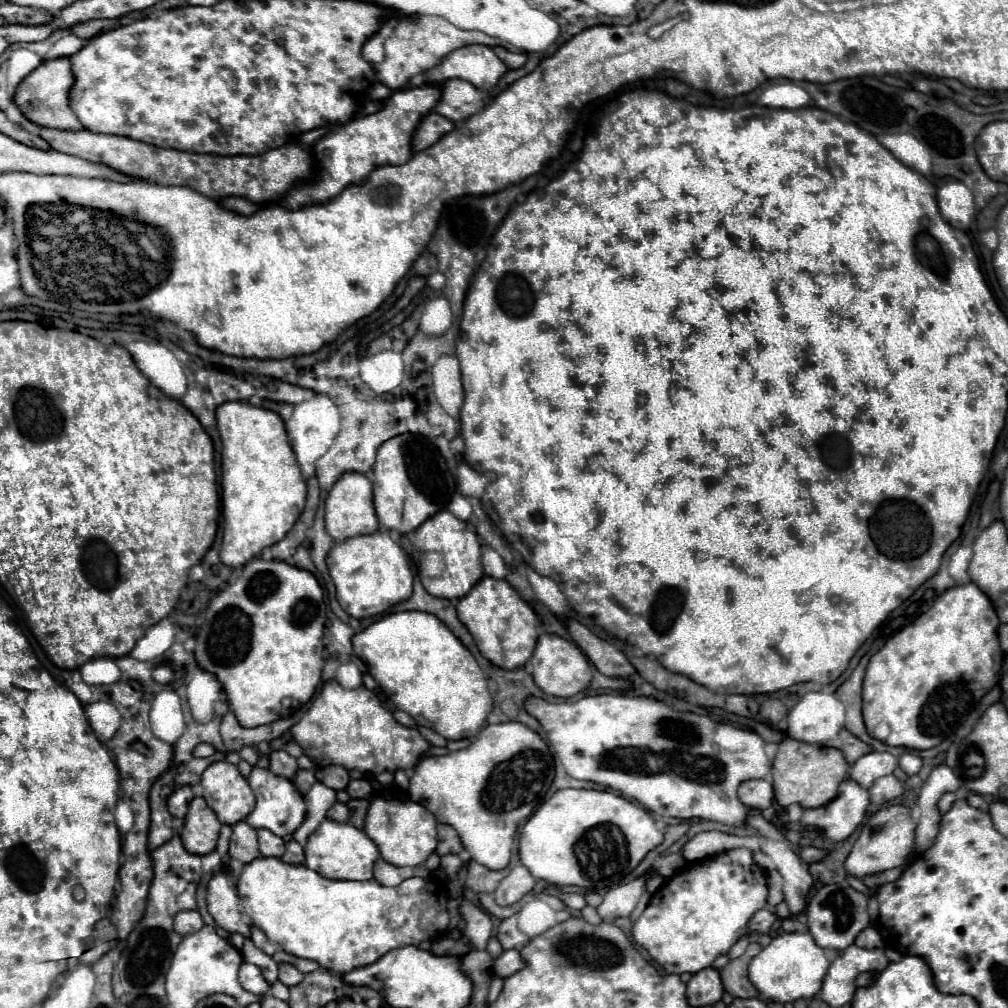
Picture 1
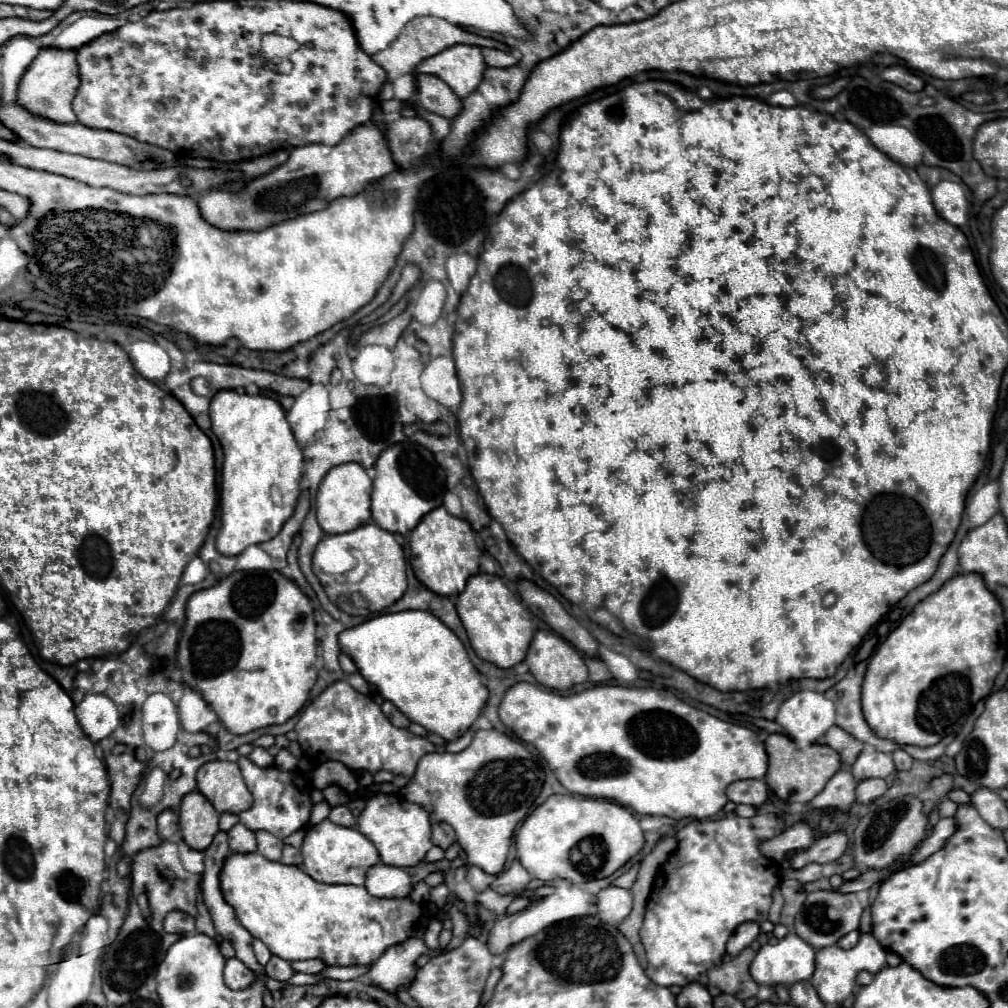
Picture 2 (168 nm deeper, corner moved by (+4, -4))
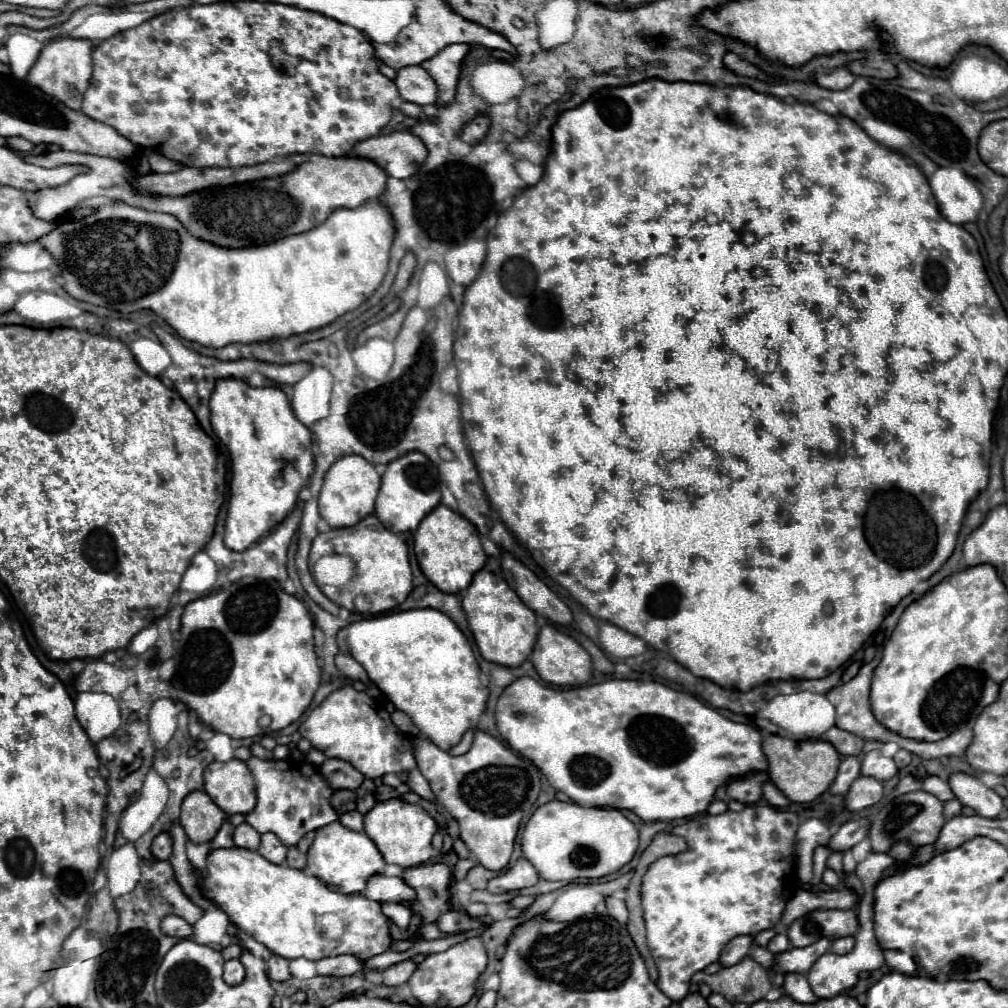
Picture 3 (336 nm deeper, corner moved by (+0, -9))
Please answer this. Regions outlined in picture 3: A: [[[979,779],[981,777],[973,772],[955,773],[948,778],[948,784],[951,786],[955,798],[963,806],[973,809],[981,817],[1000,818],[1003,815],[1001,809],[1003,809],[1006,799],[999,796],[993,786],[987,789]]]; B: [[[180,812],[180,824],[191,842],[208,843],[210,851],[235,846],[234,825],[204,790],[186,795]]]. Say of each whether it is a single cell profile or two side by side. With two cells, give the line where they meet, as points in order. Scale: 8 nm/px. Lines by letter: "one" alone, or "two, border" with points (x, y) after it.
A: one
B: two, border (228, 817), (222, 822), (209, 843)

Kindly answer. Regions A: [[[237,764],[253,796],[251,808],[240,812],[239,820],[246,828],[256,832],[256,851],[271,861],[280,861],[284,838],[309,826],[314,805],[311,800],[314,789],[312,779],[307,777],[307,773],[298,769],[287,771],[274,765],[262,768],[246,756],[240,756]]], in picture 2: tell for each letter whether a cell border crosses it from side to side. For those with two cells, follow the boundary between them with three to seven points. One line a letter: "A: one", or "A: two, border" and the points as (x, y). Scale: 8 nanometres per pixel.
A: two, border (256, 833), (259, 829), (265, 829), (282, 841)

